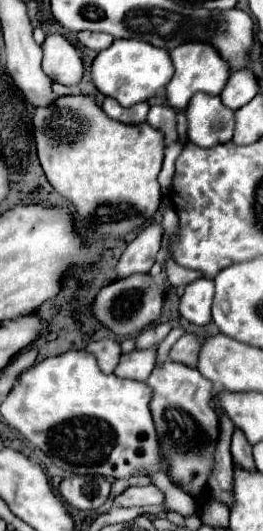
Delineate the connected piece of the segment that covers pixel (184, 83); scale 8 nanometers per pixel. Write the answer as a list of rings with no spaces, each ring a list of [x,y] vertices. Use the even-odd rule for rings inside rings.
[[[185,42],[171,50],[171,60],[175,66],[175,74],[173,74],[171,82],[167,84],[167,100],[173,108],[179,108],[179,110],[185,110],[189,100],[197,92],[221,94],[221,90],[225,88],[225,84],[231,76],[229,62],[217,52],[215,46],[211,46],[207,42]]]

